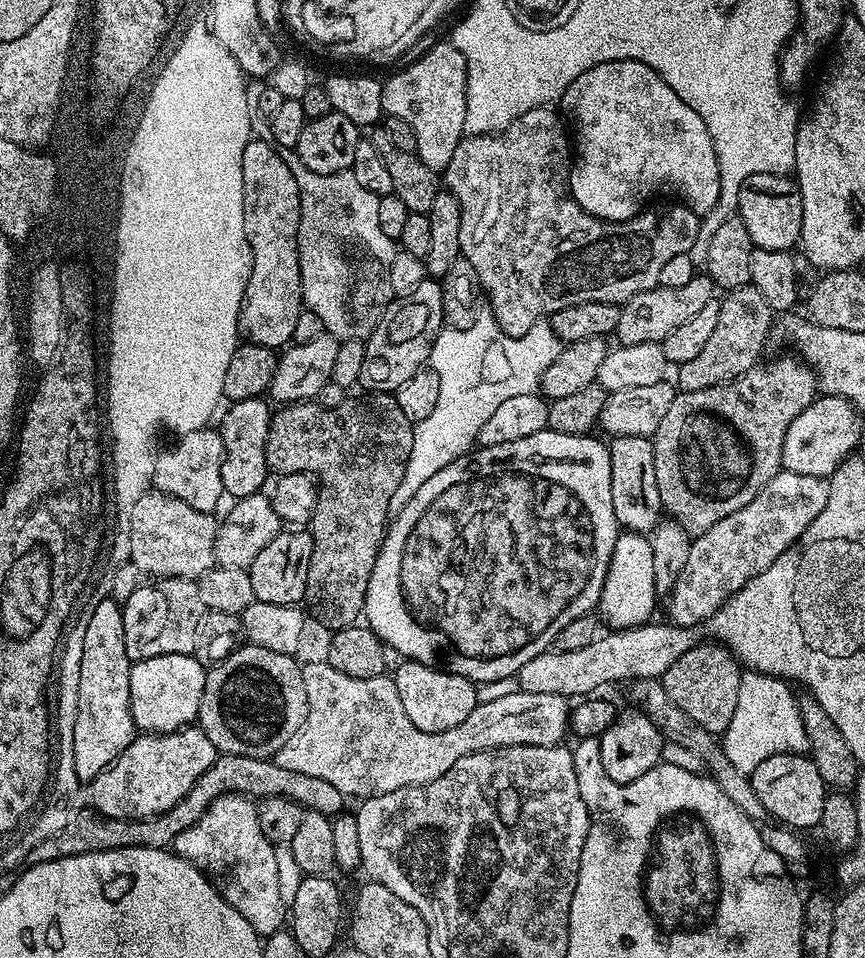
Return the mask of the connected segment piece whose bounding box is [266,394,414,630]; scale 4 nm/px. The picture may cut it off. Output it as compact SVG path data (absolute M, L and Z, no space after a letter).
M364 394L361 400L346 398L340 406L323 408L315 402L280 406L273 411L266 438L266 462L273 473L312 472L319 483L316 508L310 521L312 553L306 570L303 603L306 612L327 630L350 628L361 619L368 580L380 544L390 524L390 498L406 474L406 462L414 446L412 421L402 414L395 395Z

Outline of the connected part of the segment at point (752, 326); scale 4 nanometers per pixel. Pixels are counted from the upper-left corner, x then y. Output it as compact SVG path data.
M751 284L733 288L725 296L728 297L720 300L718 326L714 326L714 334L706 341L704 349L695 358L690 358L690 362L675 369L675 383L685 392L706 390L737 380L751 368L757 367L759 360L756 359L764 352L764 339L774 319L772 307L766 298L762 298L762 294L758 294L758 290Z

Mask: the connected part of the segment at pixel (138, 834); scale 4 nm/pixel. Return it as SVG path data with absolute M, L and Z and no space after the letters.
M220 754L210 766L210 770L206 770L206 774L202 774L202 778L198 778L198 782L194 782L194 786L190 786L190 790L186 790L186 794L182 794L182 798L178 802L174 802L174 806L170 806L170 810L166 810L162 814L147 816L141 820L123 820L122 818L103 816L98 812L96 830L74 830L74 856L84 858L88 852L105 852L115 848L168 848L175 845L178 834L182 834L182 830L190 830L190 826L194 826L194 822L198 822L198 818L202 818L202 814L206 814L206 810L214 801L220 796L229 794L239 794L249 798L285 796L288 800L298 802L301 808L309 812L320 812L329 818L343 813L345 811L344 804L346 804L346 797L335 786L330 786L330 782L326 782L323 778L310 778L310 774L282 770L282 766L278 766L275 759L272 758L263 760L249 756Z

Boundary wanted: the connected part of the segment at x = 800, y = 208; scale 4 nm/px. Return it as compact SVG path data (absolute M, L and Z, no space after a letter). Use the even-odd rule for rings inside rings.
M754 174L742 182L736 211L752 239L753 248L762 250L795 249L801 243L804 230L804 194L791 175Z

